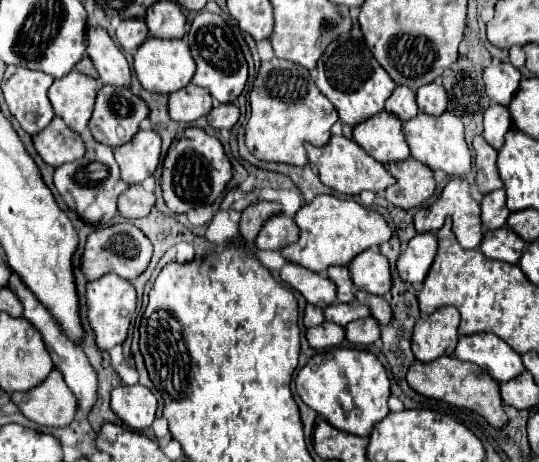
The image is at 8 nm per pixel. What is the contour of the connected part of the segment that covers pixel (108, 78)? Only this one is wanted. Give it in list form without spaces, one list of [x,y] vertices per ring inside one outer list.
[[[103,28],[87,30],[87,54],[93,60],[103,84],[117,86],[117,88],[131,86],[129,64],[123,52],[117,48],[117,44]]]

